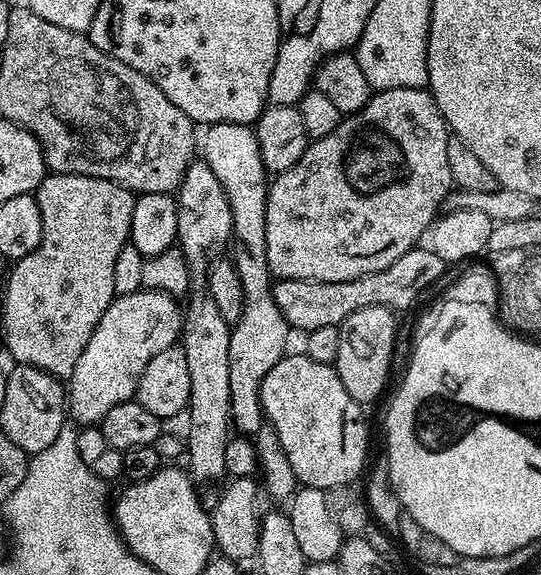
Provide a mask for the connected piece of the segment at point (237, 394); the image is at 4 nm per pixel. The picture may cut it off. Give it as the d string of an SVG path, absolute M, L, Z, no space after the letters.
M210 124L199 140L203 162L211 166L219 186L227 194L233 219L233 253L231 259L237 267L239 282L243 286L243 314L229 330L229 415L234 429L241 434L255 434L263 423L261 411L261 380L267 370L286 355L285 339L291 335L287 318L275 306L274 281L267 262L267 198L270 181L259 154L257 133L247 124Z

